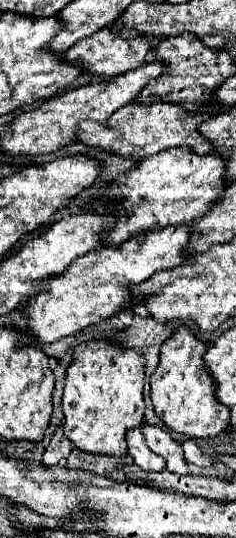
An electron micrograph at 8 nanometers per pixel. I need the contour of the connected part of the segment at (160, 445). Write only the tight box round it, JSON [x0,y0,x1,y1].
[140,422,188,474]

